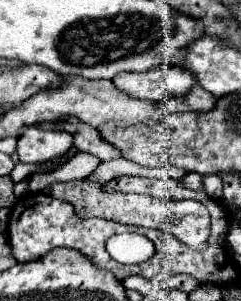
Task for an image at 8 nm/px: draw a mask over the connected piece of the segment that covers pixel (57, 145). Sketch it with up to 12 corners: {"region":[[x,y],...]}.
{"region":[[27,129],[17,141],[21,163],[67,153],[73,133]]}

